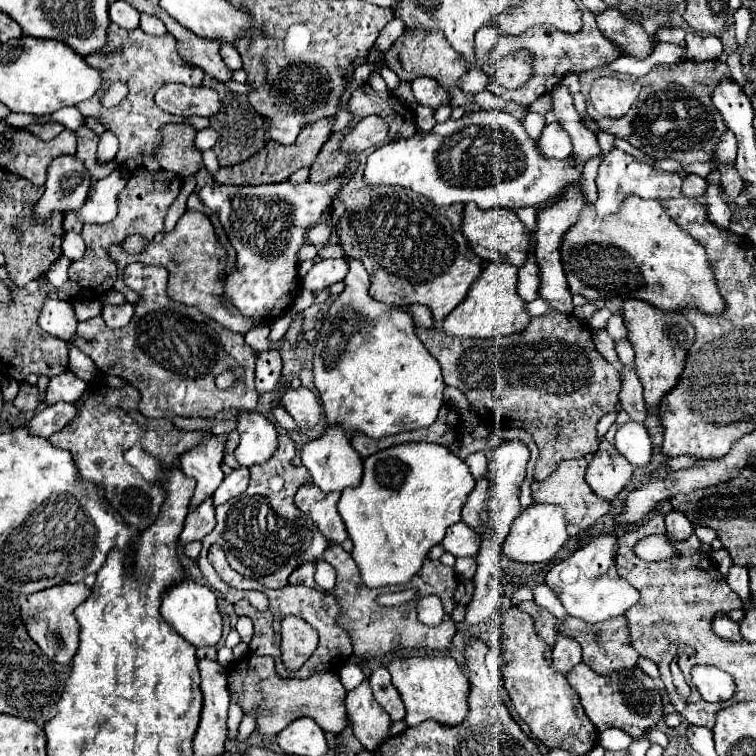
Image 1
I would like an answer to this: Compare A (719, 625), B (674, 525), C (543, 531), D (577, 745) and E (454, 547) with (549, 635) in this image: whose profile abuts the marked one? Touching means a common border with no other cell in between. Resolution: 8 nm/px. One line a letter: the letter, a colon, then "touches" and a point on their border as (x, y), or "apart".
A: apart
B: apart
C: apart
D: touches (536, 631)
E: apart

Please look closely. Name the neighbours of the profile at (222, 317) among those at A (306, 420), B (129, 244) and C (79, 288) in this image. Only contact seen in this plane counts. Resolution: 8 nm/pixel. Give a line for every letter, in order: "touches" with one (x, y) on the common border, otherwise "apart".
A: apart
B: touches (133, 252)
C: touches (114, 260)

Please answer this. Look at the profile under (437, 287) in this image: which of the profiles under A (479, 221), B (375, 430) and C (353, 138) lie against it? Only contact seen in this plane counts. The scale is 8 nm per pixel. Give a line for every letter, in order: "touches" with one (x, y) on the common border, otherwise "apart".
A: touches (468, 239)
B: touches (369, 284)
C: touches (362, 150)

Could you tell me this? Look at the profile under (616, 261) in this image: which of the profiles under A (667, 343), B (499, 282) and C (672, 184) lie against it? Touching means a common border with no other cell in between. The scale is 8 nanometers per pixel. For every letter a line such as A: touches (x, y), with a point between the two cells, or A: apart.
A: touches (650, 304)
B: apart
C: touches (620, 205)

